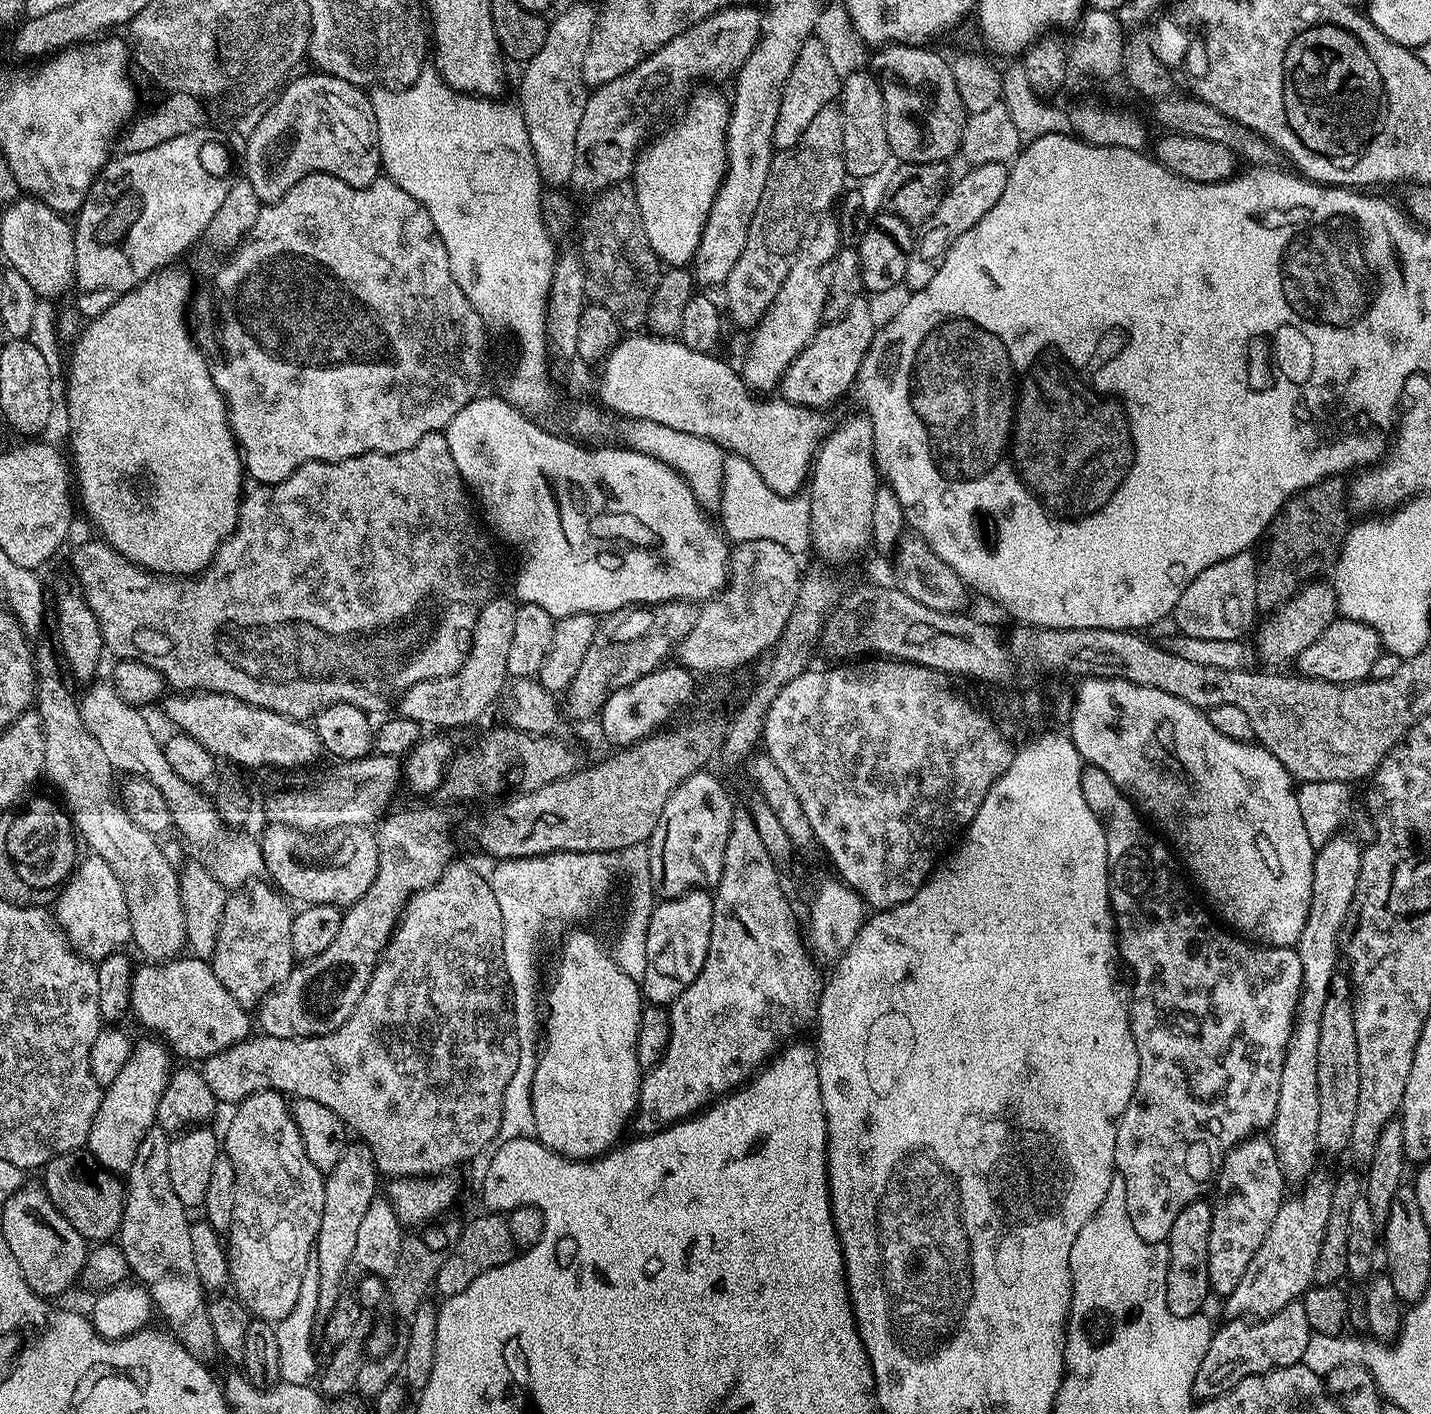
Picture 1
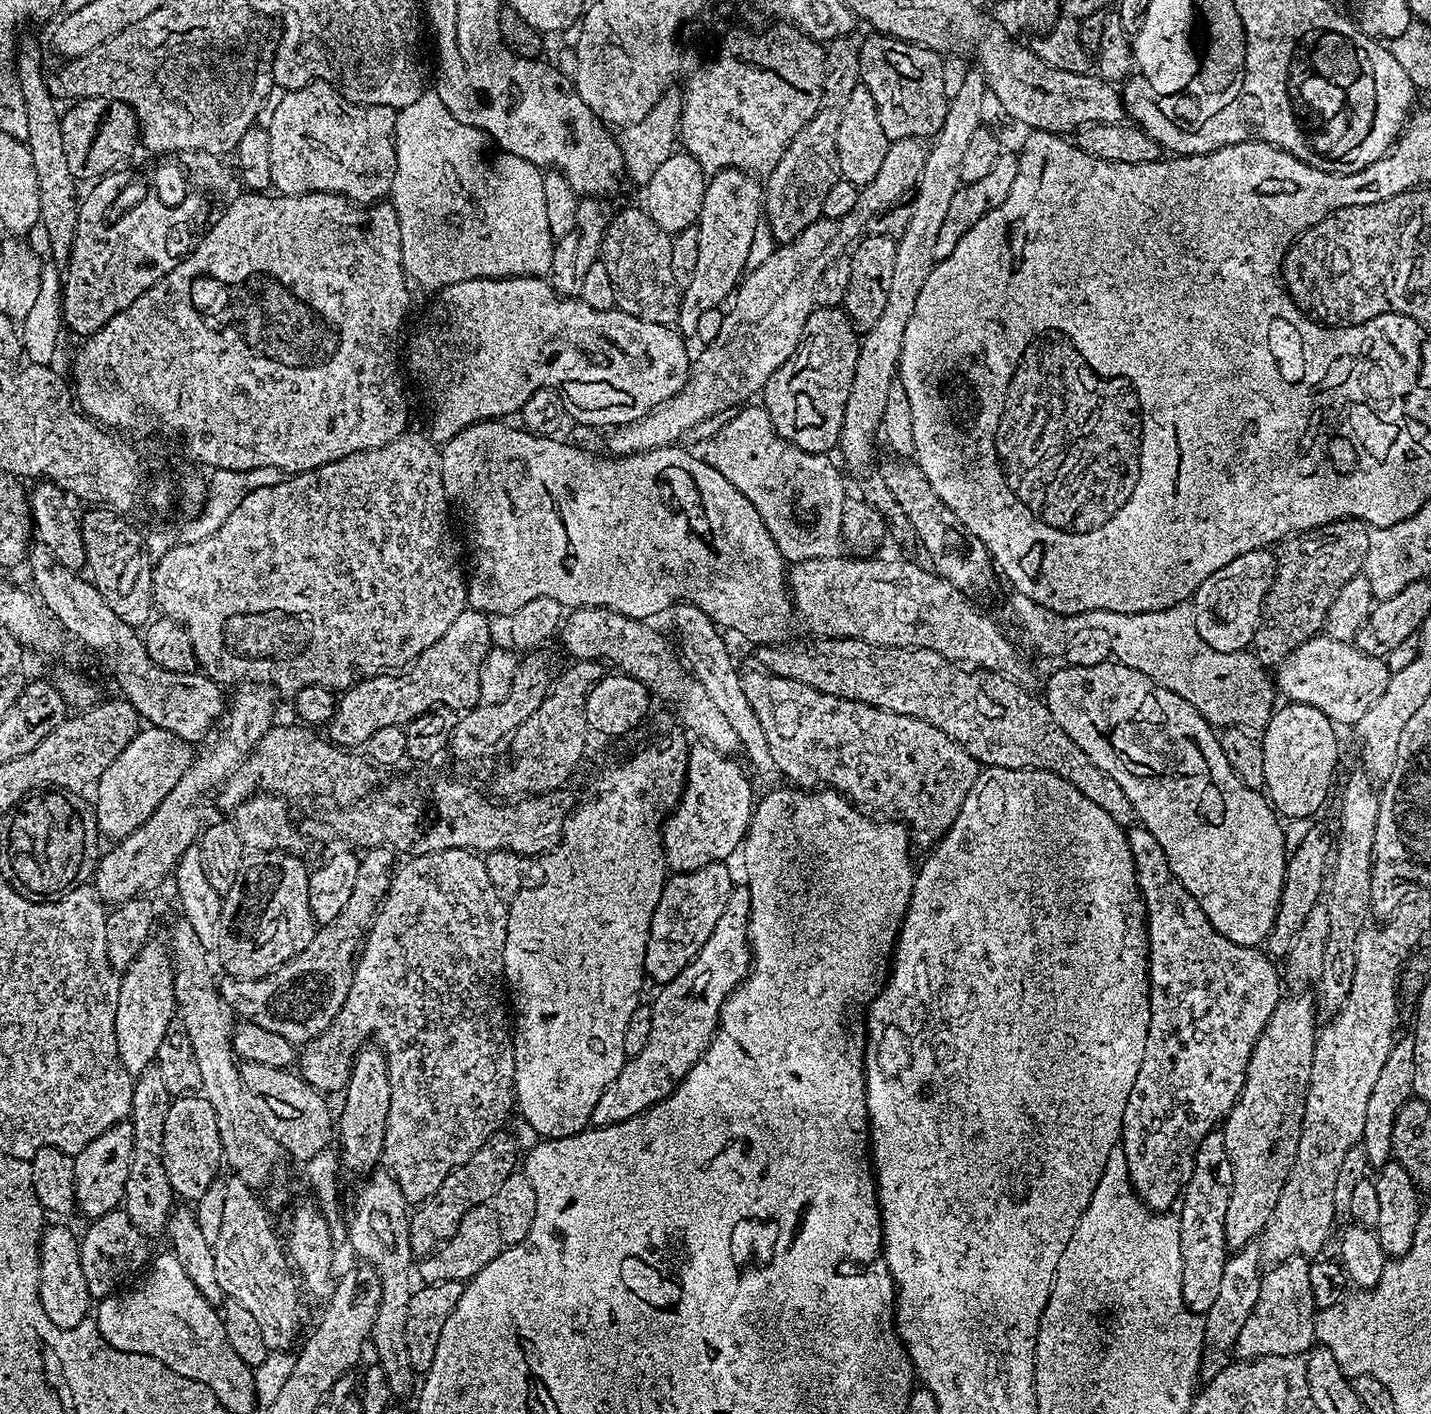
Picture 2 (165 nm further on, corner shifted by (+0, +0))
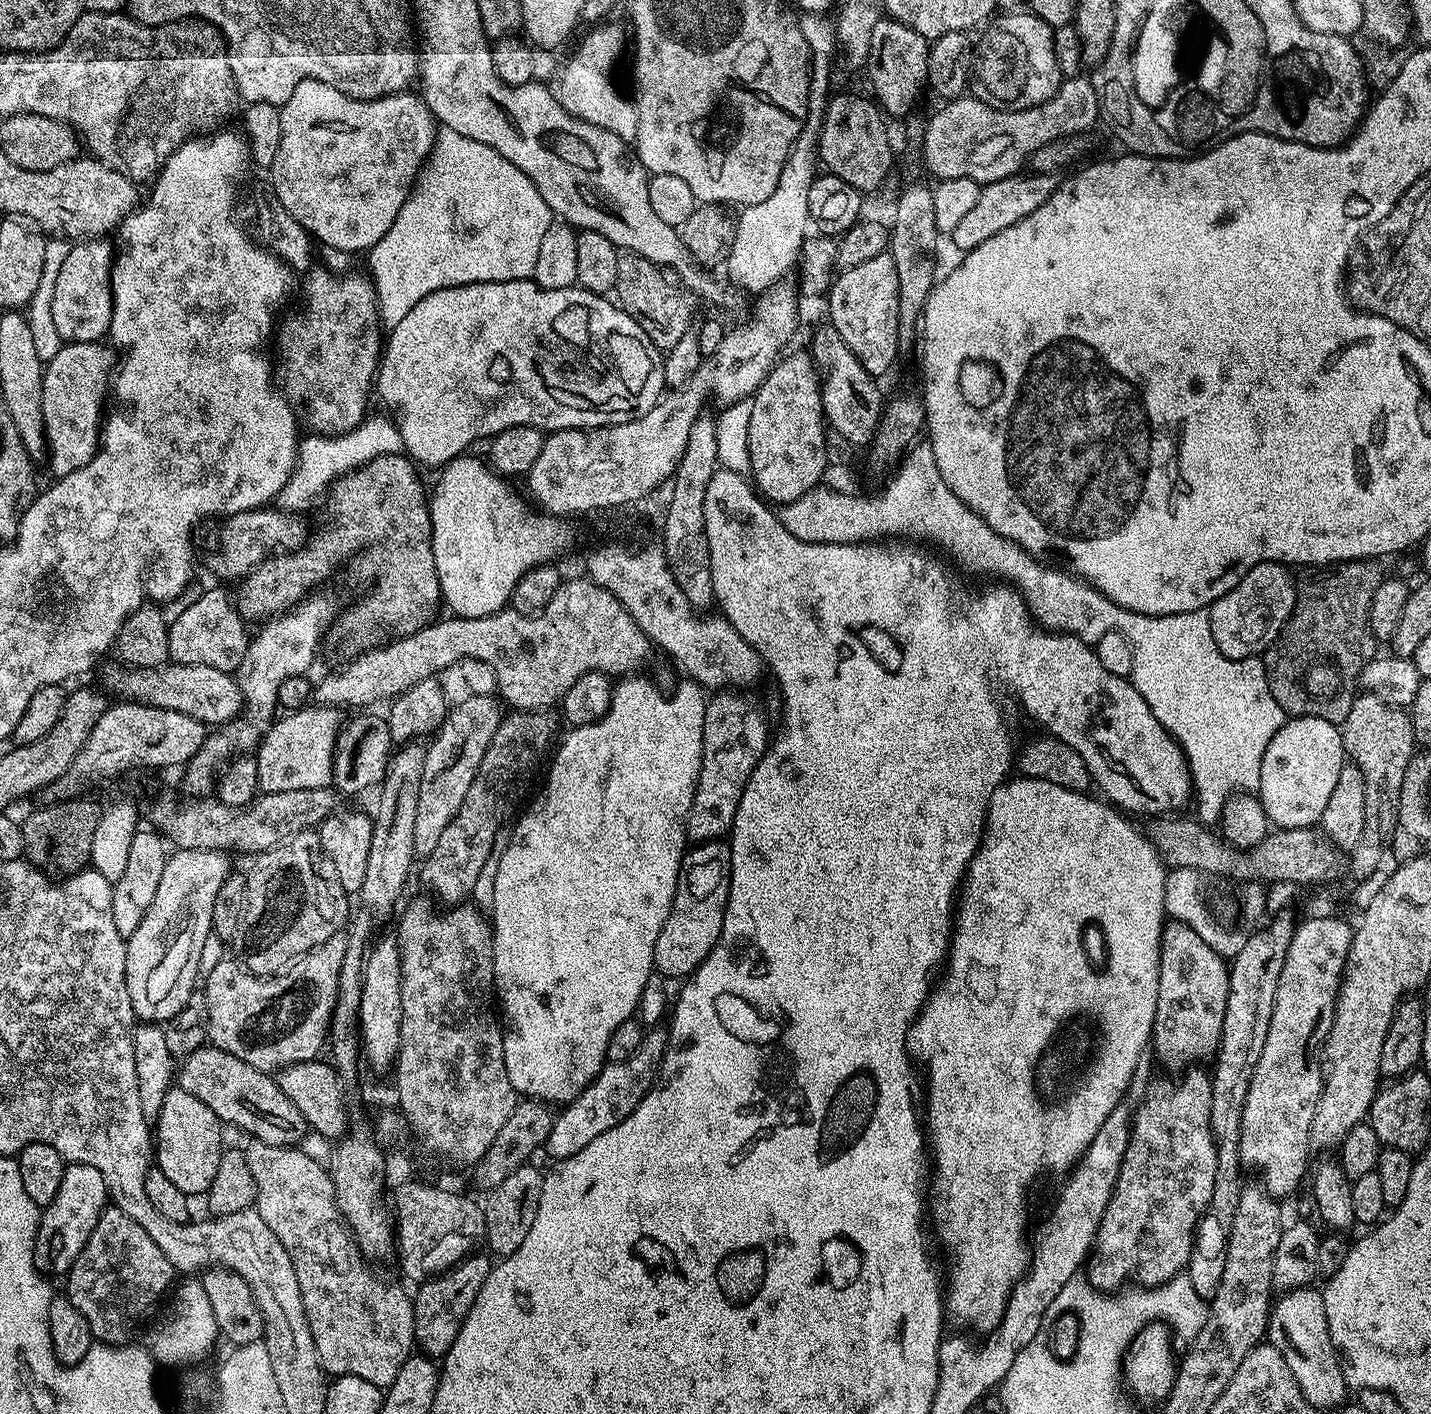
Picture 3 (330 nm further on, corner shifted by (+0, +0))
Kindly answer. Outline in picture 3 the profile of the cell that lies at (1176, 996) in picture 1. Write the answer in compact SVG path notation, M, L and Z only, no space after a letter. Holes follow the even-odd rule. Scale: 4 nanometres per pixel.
M1168 922L1164 925L1164 933L1160 939L1160 973L1158 974L1158 1002L1156 1003L1156 1013L1154 1014L1154 1026L1152 1027L1152 1038L1150 1041L1150 1048L1156 1051L1156 1056L1165 1064L1166 1067L1172 1066L1180 1067L1180 1070L1187 1066L1193 1065L1195 1062L1204 1062L1207 1058L1215 1057L1216 1047L1220 1044L1220 1035L1222 1034L1222 1018L1226 1018L1226 998L1228 997L1228 969L1229 965L1226 960L1219 956L1214 950L1210 948L1190 928L1190 926L1177 922Z

